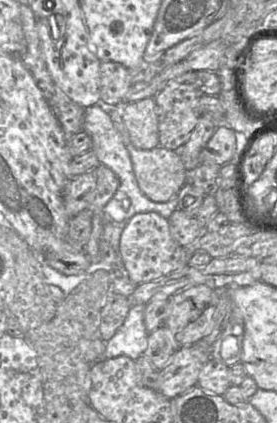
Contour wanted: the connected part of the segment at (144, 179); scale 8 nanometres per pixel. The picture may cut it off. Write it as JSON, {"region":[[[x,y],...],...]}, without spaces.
{"region":[[[120,107],[107,108],[107,112],[129,152],[134,174],[142,193],[153,202],[167,202],[174,194],[178,194],[182,186],[188,181],[188,173],[179,153],[163,147],[156,147],[151,150],[141,150],[134,147],[123,124]]]}

